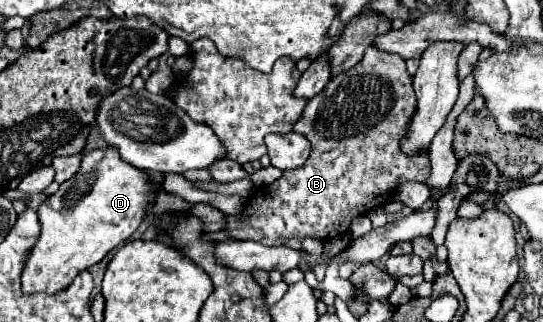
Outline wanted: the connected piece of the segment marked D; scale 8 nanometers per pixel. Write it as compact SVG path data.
M115 146L85 154L79 172L39 206L41 236L21 276L23 292L55 294L67 288L75 274L101 262L139 228L147 206L155 204L157 192L151 186L151 176L121 160Z

